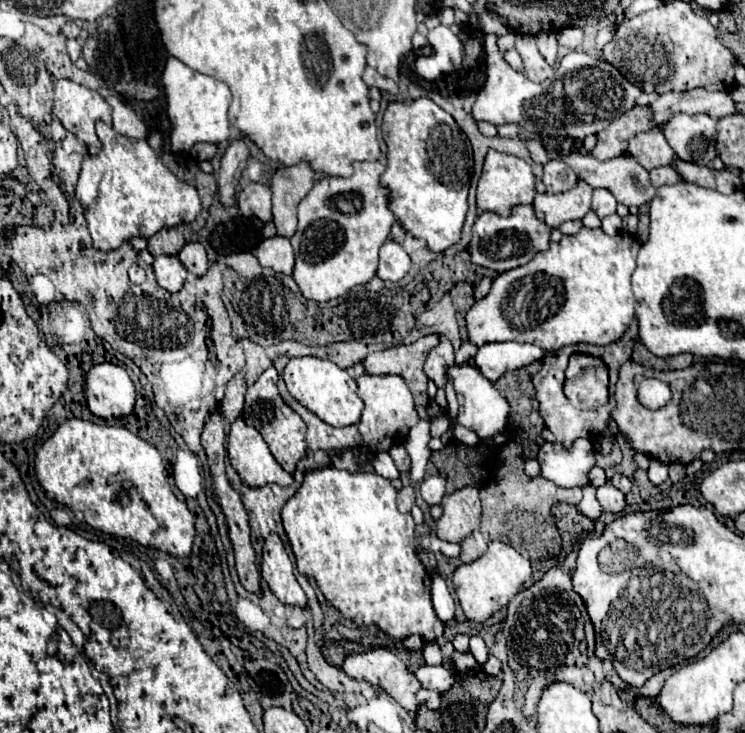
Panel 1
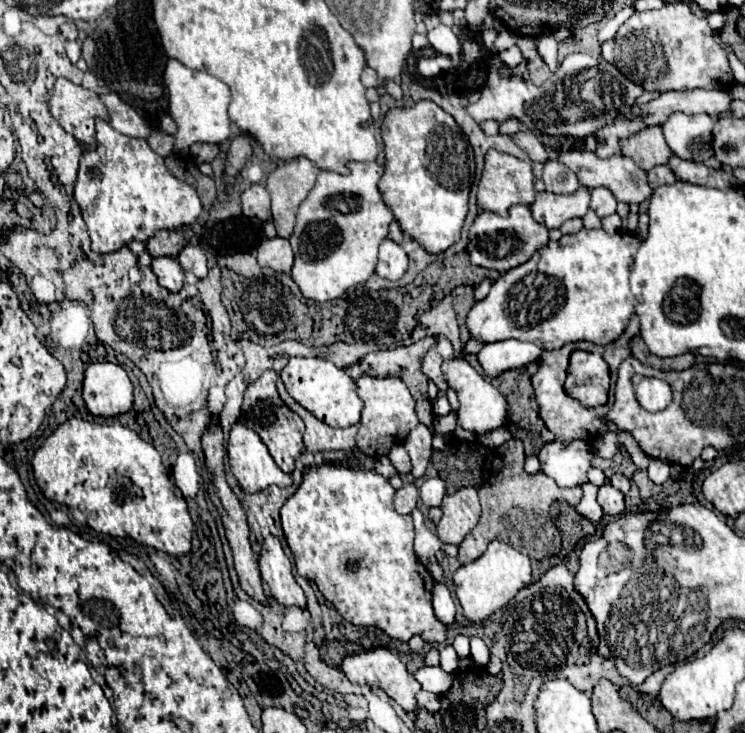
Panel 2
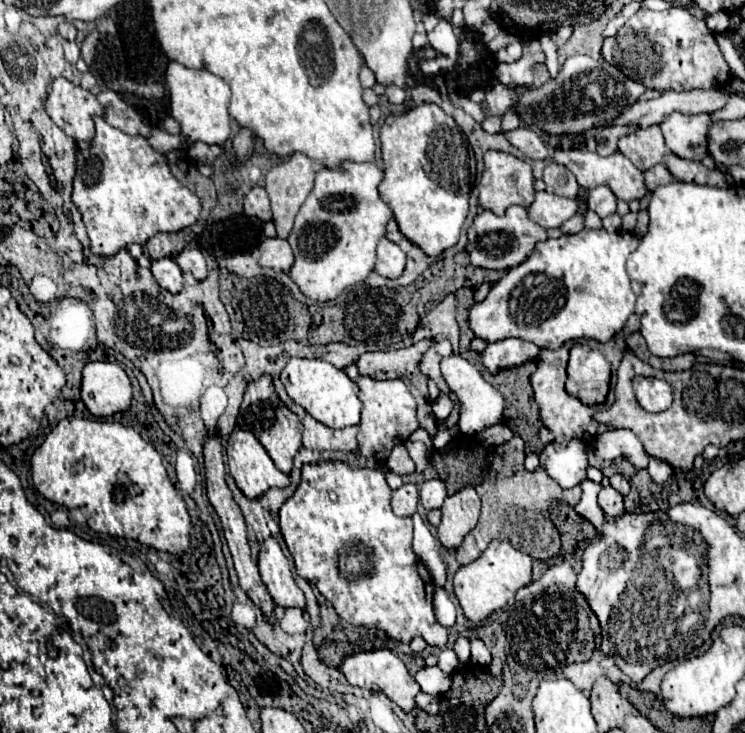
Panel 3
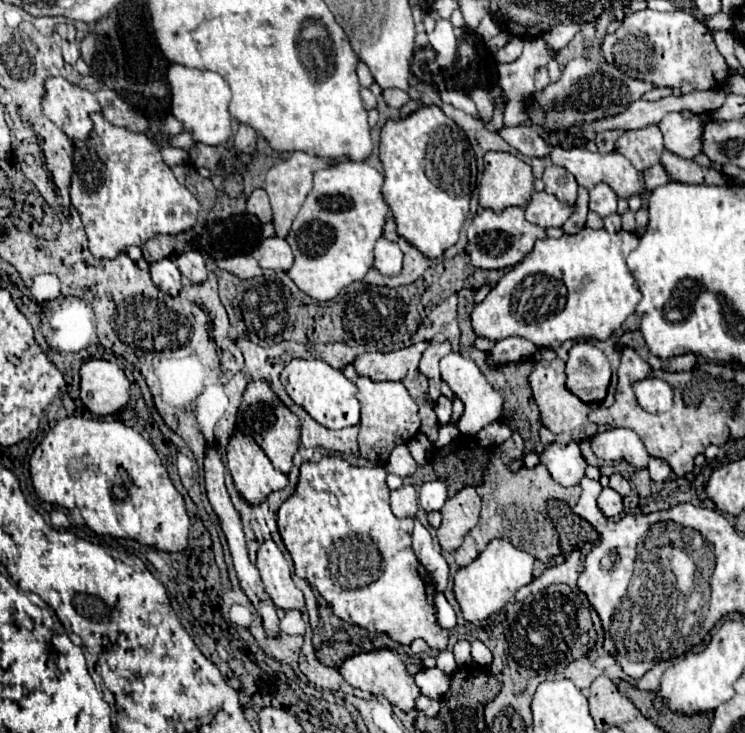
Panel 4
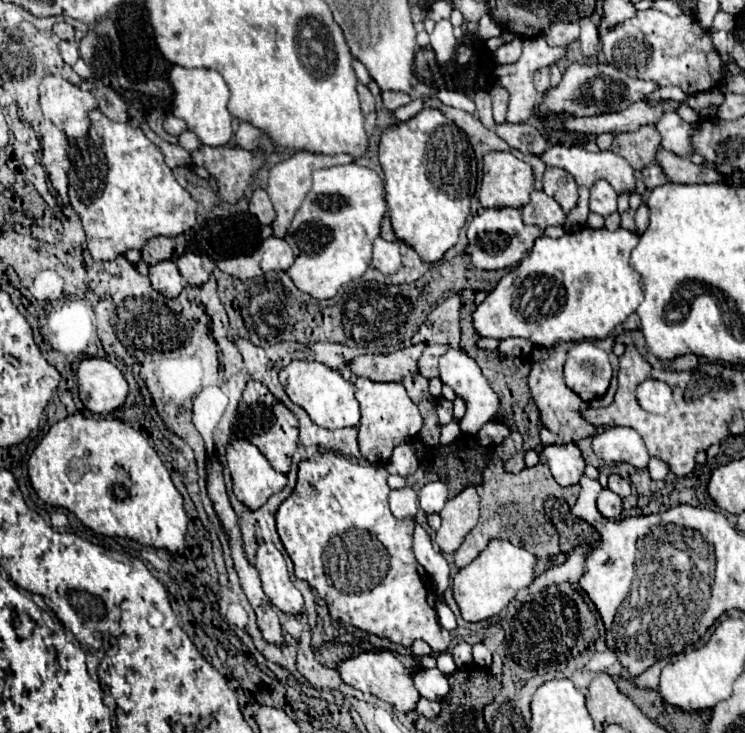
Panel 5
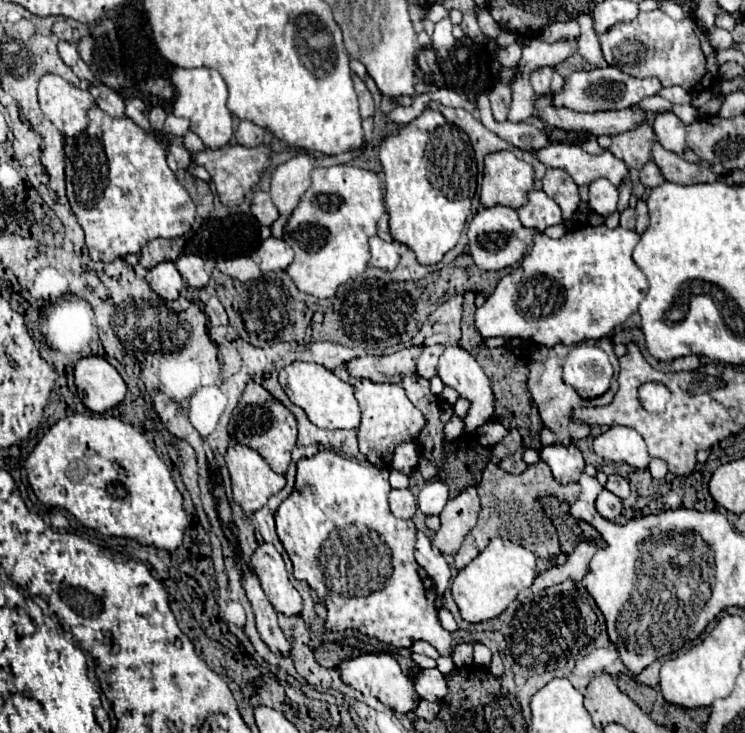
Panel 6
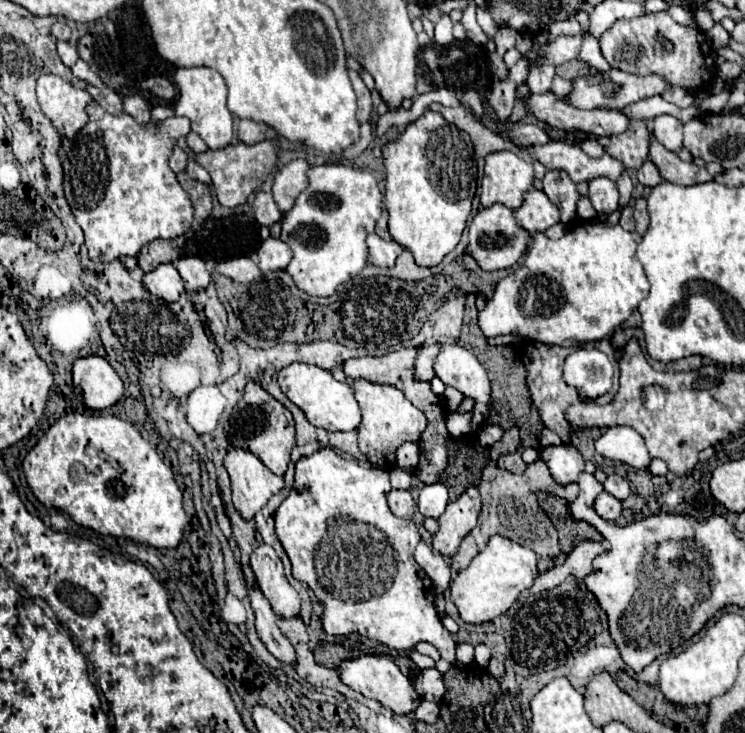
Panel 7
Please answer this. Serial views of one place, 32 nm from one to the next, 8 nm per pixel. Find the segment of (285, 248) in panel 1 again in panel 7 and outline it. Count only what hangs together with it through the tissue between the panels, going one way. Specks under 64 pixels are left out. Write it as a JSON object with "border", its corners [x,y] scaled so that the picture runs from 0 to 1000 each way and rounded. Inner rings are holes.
{"border":[[[360,325],[346,341],[346,363],[352,371],[381,368],[392,355],[392,341],[373,325]]]}

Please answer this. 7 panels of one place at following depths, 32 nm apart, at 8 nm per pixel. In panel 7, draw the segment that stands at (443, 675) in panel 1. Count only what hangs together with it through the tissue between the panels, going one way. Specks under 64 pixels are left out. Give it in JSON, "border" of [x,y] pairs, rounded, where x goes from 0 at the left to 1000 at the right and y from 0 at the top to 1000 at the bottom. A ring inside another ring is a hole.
{"border":[[[585,911],[566,914],[561,920],[561,925],[556,928],[556,936],[558,936],[558,944],[569,955],[577,955],[577,958],[591,958],[593,950],[599,947],[599,936],[596,936],[593,920]]]}

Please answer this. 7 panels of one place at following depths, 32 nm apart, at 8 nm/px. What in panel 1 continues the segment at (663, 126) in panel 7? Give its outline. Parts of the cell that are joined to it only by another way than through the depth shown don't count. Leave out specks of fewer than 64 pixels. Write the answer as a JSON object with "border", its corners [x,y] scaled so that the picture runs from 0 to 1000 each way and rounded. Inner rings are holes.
{"border":[[[907,156],[907,158],[902,158],[891,175],[891,186],[913,218],[948,226],[950,221],[956,221],[964,213],[964,207],[961,207],[961,164],[953,161],[950,156]]]}

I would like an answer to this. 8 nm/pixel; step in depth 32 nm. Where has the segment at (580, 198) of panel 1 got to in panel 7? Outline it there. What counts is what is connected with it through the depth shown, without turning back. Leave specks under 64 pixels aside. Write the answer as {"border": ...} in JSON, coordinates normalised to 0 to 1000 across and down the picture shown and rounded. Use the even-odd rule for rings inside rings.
{"border":[[[711,259],[706,265],[706,276],[690,286],[695,306],[711,319],[730,317],[733,311],[752,303],[752,286],[736,273],[728,259]]]}

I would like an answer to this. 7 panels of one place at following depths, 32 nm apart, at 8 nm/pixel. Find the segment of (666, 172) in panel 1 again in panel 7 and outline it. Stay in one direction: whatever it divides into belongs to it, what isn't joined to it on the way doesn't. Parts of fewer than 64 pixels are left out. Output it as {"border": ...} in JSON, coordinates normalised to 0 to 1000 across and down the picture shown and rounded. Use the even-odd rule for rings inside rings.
{"border":[[[872,218],[856,232],[856,246],[859,246],[859,251],[872,254],[872,256],[878,256],[878,254],[886,251],[886,248],[891,248],[891,243],[889,243],[886,235],[883,235],[883,229],[881,229]]]}

